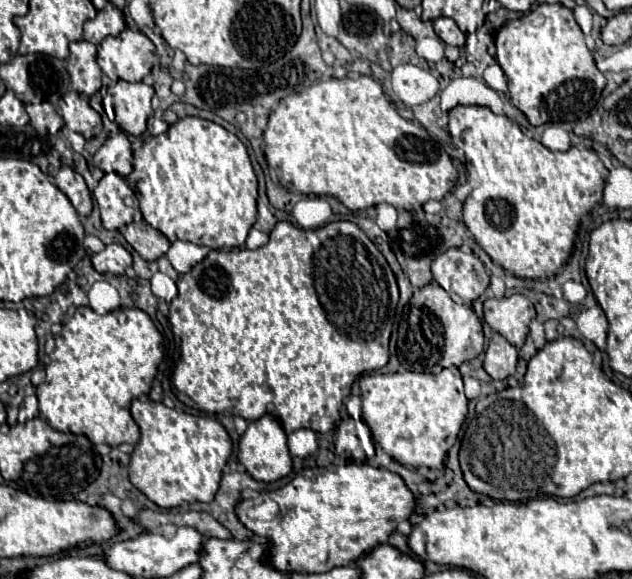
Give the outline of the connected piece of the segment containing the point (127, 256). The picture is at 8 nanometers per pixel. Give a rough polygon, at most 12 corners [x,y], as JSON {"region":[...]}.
{"region":[[107,245],[91,261],[99,273],[123,275],[131,253]]}

